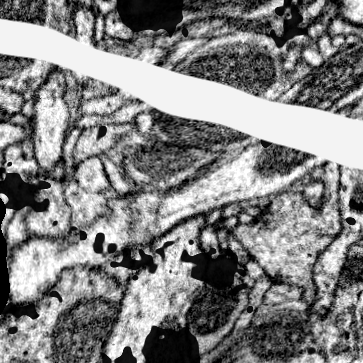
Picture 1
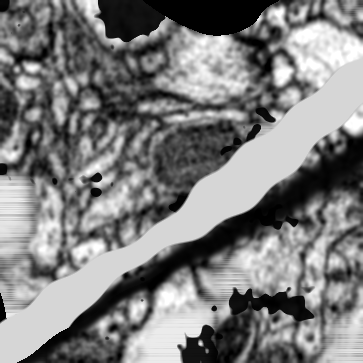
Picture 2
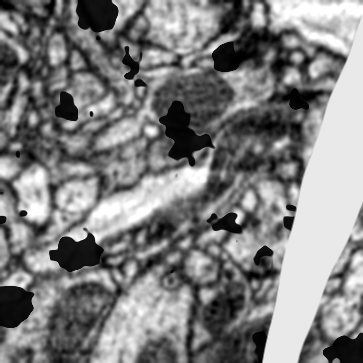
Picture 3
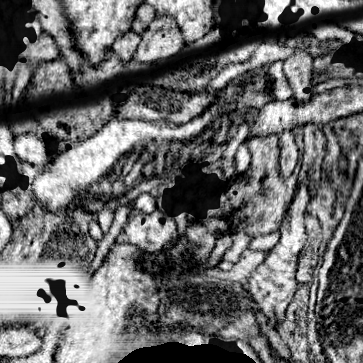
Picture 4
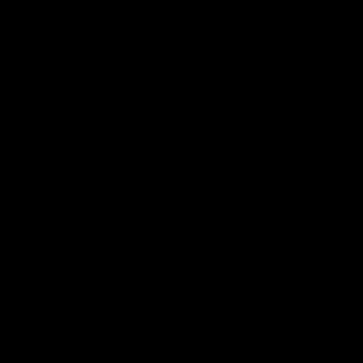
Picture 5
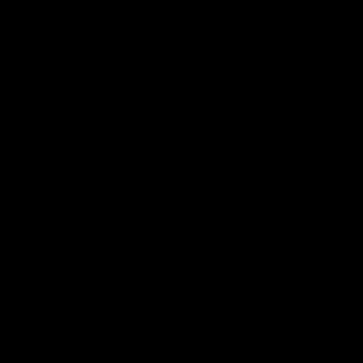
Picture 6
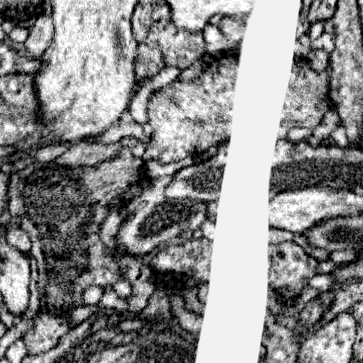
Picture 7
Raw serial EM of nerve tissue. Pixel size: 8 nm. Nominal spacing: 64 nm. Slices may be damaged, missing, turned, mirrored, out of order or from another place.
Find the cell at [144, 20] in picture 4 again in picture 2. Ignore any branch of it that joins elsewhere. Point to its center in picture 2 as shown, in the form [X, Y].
[151, 61]

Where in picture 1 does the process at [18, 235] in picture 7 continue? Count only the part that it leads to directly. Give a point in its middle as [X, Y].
[89, 177]

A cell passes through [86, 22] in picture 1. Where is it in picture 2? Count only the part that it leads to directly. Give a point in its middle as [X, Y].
[60, 101]

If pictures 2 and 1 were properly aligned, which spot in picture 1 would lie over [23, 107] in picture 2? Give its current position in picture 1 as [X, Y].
[51, 9]

